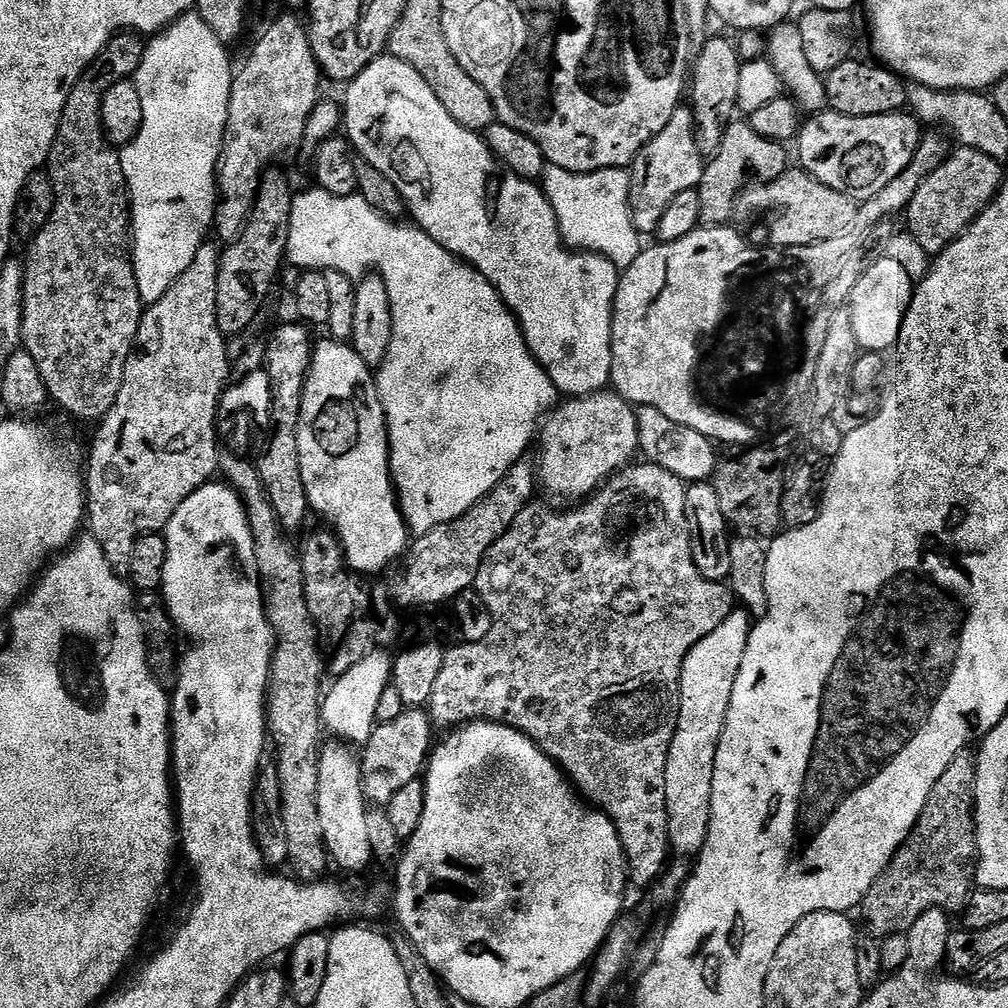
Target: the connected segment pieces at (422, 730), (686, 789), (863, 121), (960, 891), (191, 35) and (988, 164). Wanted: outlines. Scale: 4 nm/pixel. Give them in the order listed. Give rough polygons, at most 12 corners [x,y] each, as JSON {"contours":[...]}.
{"contours":[[[405,710],[377,723],[362,752],[362,783],[387,806],[420,780],[434,721]],[[753,627],[694,645],[666,762],[668,843],[708,840],[716,751]],[[907,111],[803,121],[799,167],[857,202],[910,166]],[[976,760],[934,782],[908,841],[865,894],[876,938],[974,888]],[[199,11],[147,41],[119,149],[140,299],[216,223],[234,64]],[[963,146],[918,186],[907,231],[939,254],[968,231],[1006,176]]]}

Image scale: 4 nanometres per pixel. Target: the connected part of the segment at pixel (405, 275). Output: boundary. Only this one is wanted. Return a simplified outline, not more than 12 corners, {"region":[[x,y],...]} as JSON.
{"region":[[357,194],[293,195],[289,265],[377,268],[388,447],[442,526],[556,384],[480,271]]}

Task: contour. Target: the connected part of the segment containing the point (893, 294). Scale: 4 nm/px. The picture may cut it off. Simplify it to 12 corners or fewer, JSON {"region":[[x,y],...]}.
{"region":[[874,259],[850,299],[864,352],[895,349],[914,282]]}

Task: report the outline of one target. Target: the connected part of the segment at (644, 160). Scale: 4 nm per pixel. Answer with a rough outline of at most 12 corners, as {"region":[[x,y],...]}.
{"region":[[681,106],[630,165],[641,234],[699,189],[706,163],[696,115]]}

